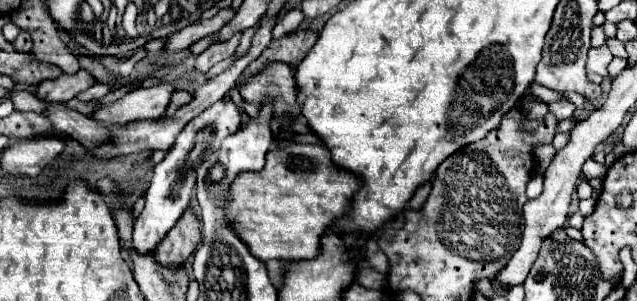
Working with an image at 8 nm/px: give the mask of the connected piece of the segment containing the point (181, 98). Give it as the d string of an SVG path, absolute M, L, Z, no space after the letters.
M176 90L174 96L172 96L172 102L168 104L168 108L166 108L166 112L164 112L162 118L170 118L170 116L174 116L174 112L176 112L180 106L188 104L190 100L192 100L192 94L190 94L188 90Z

